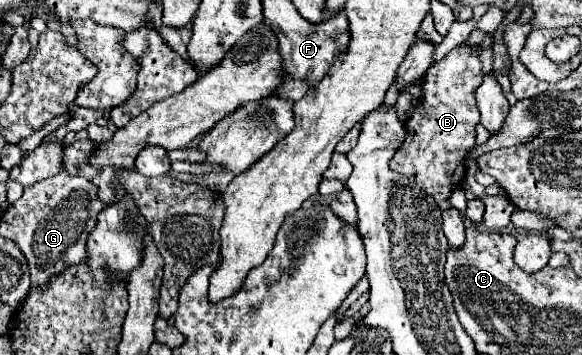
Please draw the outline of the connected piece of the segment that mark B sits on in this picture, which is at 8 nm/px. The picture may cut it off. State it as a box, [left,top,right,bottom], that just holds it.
[390,46,482,210]

